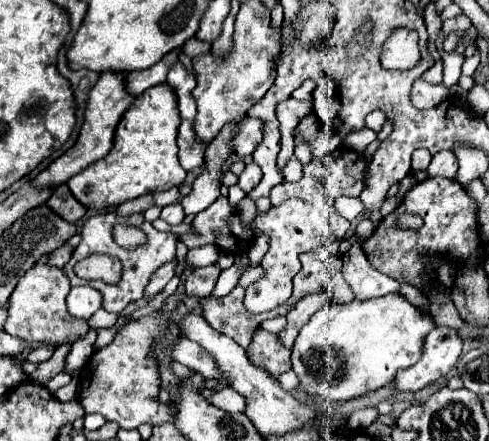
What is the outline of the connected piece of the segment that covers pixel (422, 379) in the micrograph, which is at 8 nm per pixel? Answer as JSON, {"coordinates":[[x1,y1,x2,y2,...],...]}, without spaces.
{"coordinates":[[436,327,426,335,422,359,410,369,396,373,398,391,420,391,422,387,440,381,450,373,462,355,462,337,456,329]]}

